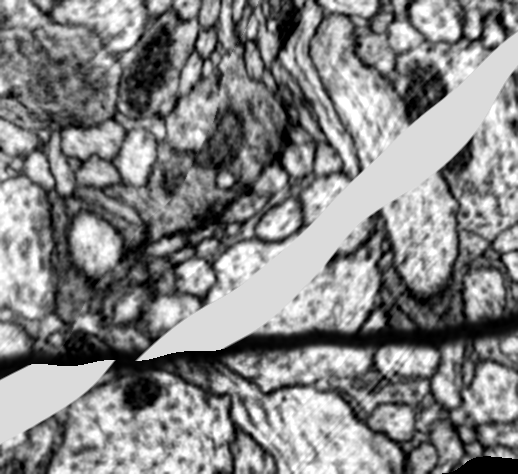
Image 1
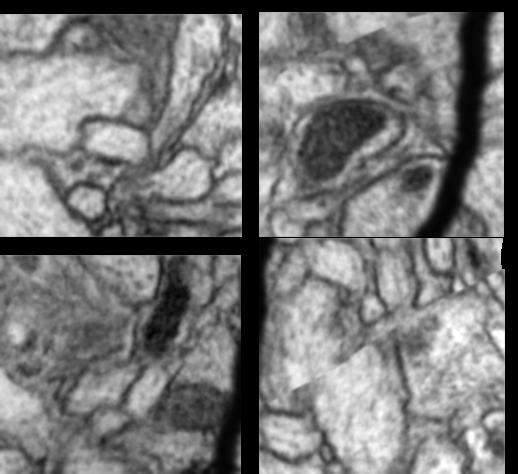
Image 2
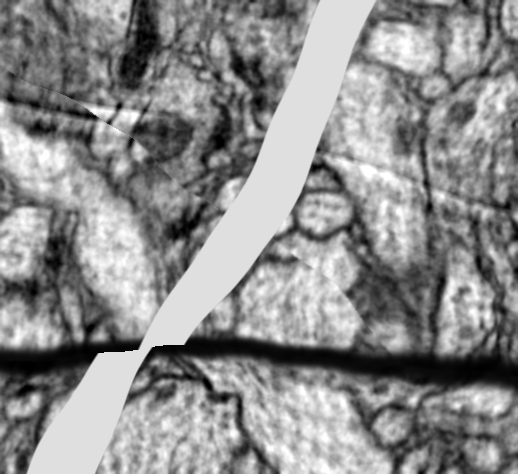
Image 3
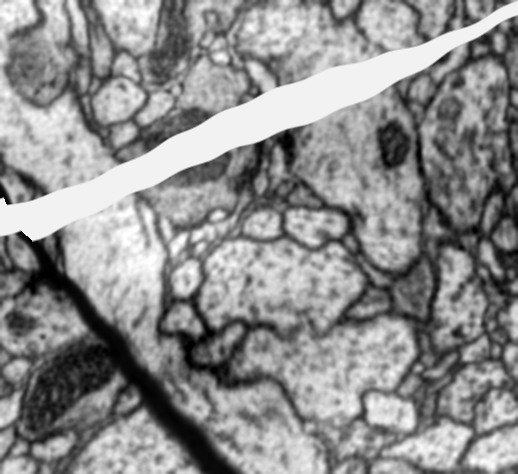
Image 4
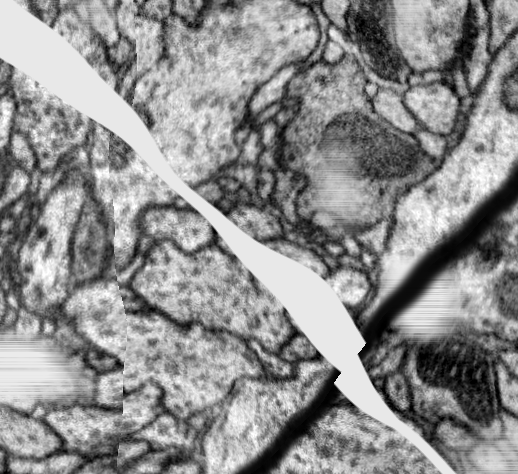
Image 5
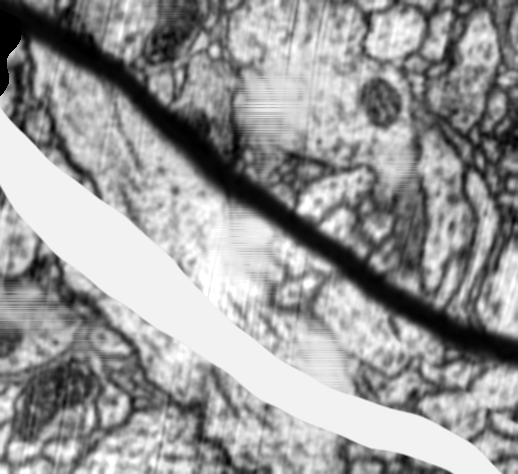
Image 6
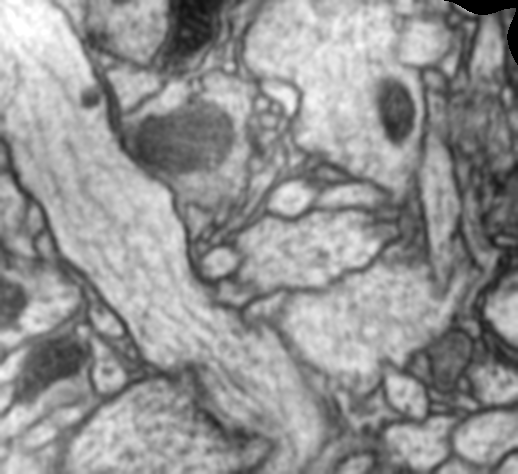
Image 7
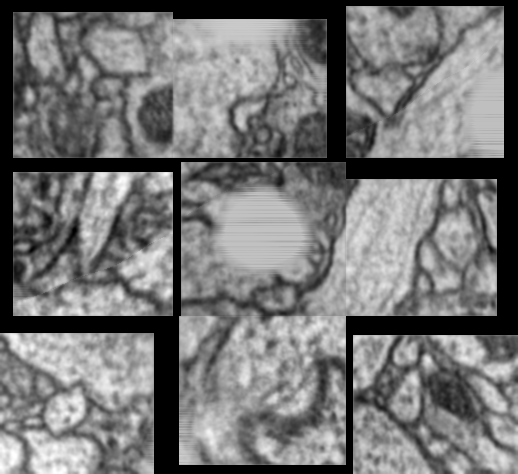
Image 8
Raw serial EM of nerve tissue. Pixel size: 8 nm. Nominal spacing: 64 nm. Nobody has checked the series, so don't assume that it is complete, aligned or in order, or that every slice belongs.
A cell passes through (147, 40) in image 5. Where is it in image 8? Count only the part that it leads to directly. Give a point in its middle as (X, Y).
(116, 48)

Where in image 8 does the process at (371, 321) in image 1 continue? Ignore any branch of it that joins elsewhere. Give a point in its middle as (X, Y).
(120, 247)

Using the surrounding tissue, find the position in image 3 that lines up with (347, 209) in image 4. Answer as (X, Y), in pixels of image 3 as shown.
(363, 194)

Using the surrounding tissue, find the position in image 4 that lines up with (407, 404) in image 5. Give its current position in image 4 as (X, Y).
(119, 407)

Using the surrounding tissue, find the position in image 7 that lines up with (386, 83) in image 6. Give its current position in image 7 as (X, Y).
(405, 94)

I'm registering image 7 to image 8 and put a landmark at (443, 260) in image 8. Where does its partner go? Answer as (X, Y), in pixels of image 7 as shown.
(15, 221)

